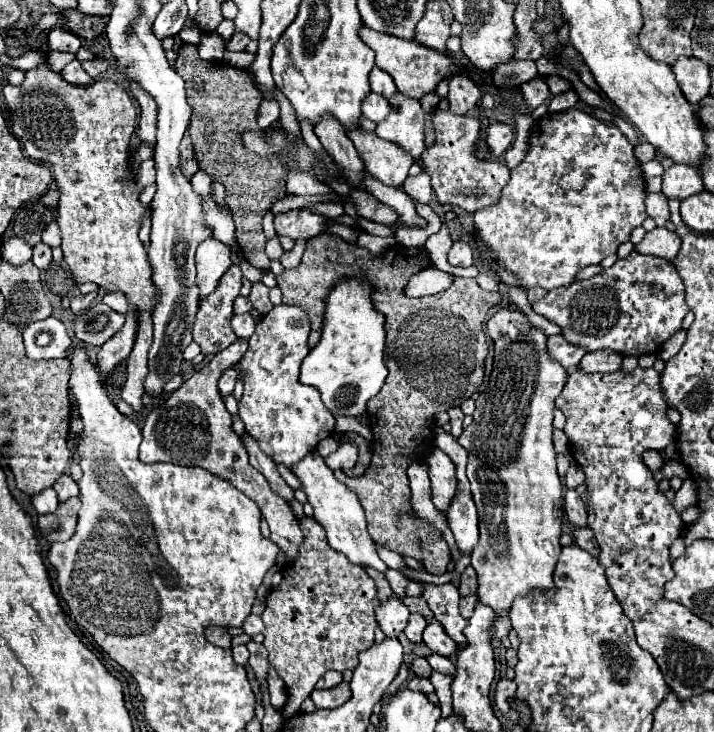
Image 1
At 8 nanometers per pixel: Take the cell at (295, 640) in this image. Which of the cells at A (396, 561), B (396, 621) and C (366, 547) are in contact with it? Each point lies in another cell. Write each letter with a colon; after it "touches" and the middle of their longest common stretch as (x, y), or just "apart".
A: apart
B: touches (375, 616)
C: touches (332, 547)

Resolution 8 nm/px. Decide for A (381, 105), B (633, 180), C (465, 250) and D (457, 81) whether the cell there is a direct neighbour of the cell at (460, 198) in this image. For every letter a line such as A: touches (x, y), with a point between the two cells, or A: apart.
A: apart
B: touches (500, 194)
C: apart
D: touches (454, 113)

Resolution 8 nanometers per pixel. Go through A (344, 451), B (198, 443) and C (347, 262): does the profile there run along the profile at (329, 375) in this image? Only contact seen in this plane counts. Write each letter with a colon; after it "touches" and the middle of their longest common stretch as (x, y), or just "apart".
A: apart
B: apart
C: touches (383, 328)

